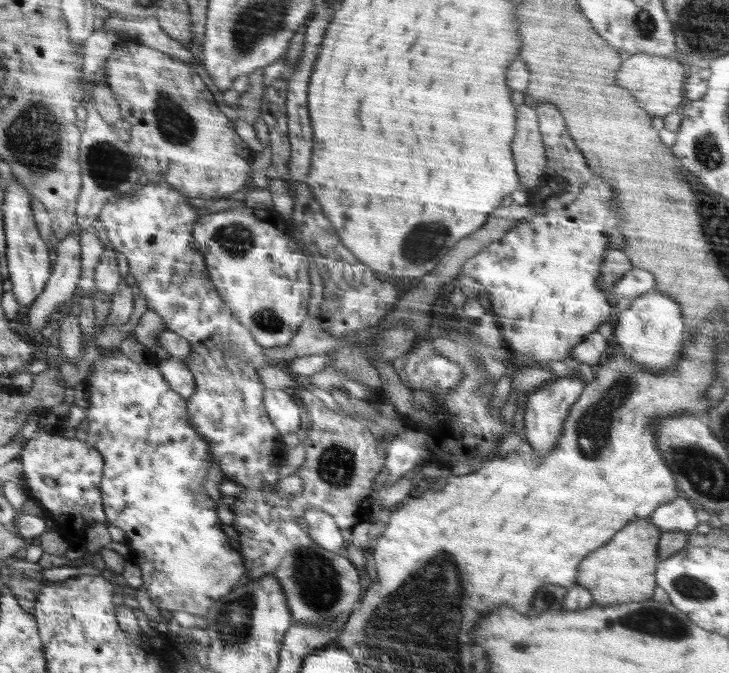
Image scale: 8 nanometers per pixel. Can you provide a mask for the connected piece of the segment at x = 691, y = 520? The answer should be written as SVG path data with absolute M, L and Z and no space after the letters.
M678 496L654 509L649 516L650 521L662 532L688 531L695 532L700 524L696 517L697 510L686 496Z

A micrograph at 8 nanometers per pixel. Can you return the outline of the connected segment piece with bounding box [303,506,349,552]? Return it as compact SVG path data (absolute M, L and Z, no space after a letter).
M308 506L303 512L304 520L308 523L308 534L318 546L330 552L338 552L346 546L348 535L334 522L330 514L324 510Z

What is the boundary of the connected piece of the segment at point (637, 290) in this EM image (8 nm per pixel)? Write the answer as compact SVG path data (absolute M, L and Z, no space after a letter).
M634 267L620 276L620 280L609 291L609 298L614 303L621 298L629 298L632 301L654 290L655 285L656 279L650 271Z

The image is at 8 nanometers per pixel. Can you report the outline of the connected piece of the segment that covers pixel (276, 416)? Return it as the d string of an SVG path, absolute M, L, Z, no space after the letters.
M282 389L265 390L263 404L270 423L283 439L285 434L300 428L299 400L296 393Z

